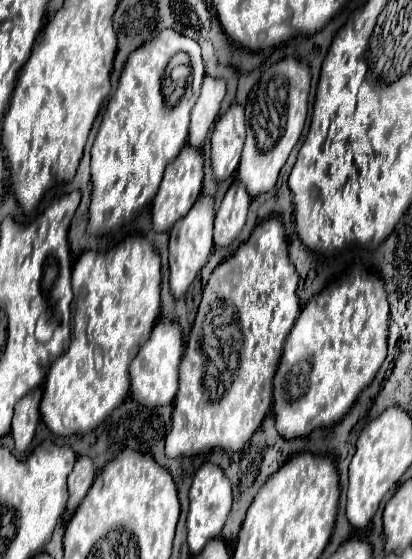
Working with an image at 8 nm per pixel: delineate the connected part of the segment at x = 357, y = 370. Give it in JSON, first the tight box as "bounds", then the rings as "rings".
{"bounds":[274,261,388,440],"rings":[[[355,261],[352,265],[351,271],[348,272],[348,276],[328,284],[320,294],[312,296],[310,302],[302,308],[290,336],[286,338],[284,342],[284,350],[282,350],[282,358],[280,358],[280,366],[276,370],[276,376],[274,376],[274,416],[276,416],[276,430],[280,432],[280,436],[284,436],[286,440],[290,438],[300,438],[300,436],[308,436],[312,430],[316,428],[326,428],[326,426],[332,426],[336,424],[354,404],[354,400],[358,398],[358,394],[374,380],[378,368],[382,366],[384,358],[386,358],[386,334],[388,334],[388,300],[386,300],[386,282],[380,274],[374,274],[373,272],[364,272],[369,270],[363,269],[363,264]]]}

